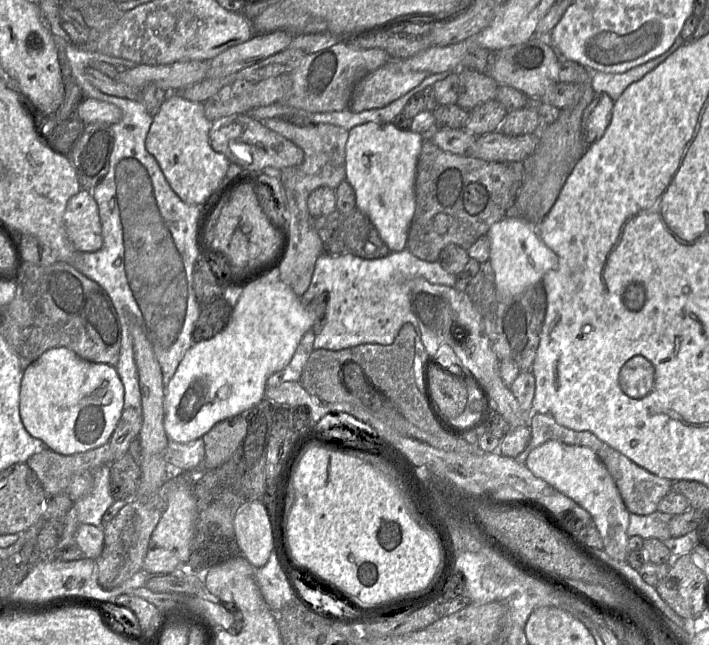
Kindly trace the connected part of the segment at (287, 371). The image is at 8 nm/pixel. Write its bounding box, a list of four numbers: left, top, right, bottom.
[267,329,315,387]

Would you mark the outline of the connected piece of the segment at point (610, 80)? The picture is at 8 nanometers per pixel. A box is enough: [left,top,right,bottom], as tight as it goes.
[591,35,685,101]

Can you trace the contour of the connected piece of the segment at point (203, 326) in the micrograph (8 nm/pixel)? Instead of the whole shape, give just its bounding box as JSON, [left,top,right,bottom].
[193,300,232,342]

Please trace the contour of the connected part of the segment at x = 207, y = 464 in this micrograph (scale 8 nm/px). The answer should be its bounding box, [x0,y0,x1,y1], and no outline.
[202,415,247,470]

